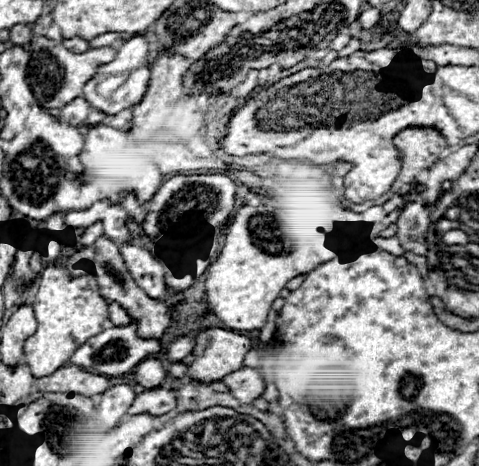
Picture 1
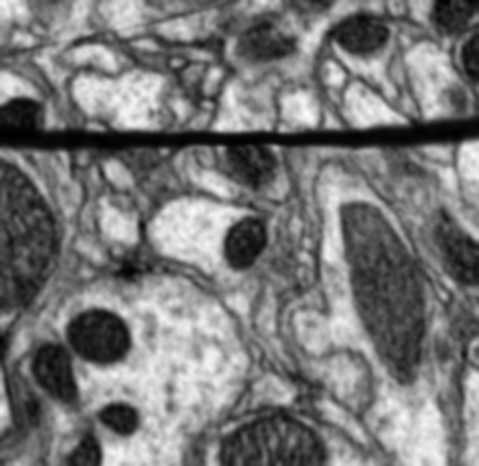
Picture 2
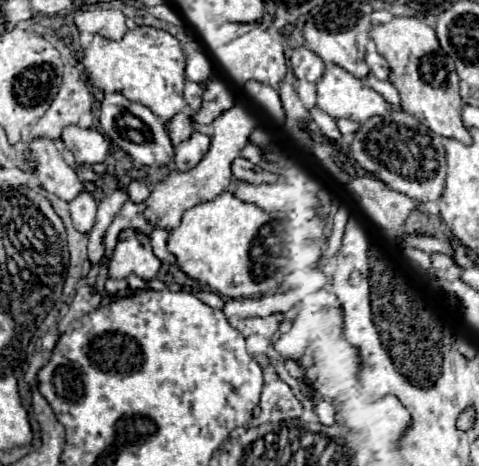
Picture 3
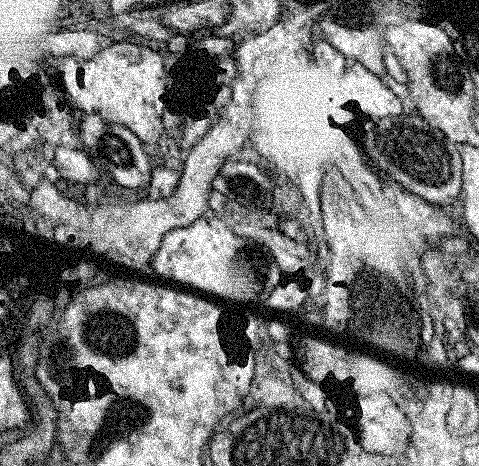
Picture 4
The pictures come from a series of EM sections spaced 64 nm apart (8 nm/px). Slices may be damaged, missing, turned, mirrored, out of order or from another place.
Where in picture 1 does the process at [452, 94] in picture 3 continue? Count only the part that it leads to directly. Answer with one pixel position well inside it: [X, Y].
[130, 1]

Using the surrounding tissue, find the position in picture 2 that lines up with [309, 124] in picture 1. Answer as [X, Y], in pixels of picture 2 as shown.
[358, 259]

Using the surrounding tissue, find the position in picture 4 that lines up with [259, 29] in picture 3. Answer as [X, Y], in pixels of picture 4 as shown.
[278, 26]

